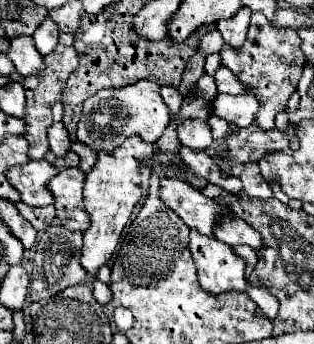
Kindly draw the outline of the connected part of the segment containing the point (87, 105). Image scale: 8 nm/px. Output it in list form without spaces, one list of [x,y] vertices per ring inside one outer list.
[[[156,77],[142,79],[134,85],[128,85],[124,89],[102,89],[100,93],[92,95],[88,101],[84,101],[84,111],[78,125],[78,141],[98,151],[112,151],[124,137],[140,135],[144,141],[156,141],[160,133],[166,129],[170,121],[170,109],[162,101],[160,95],[160,83]]]

